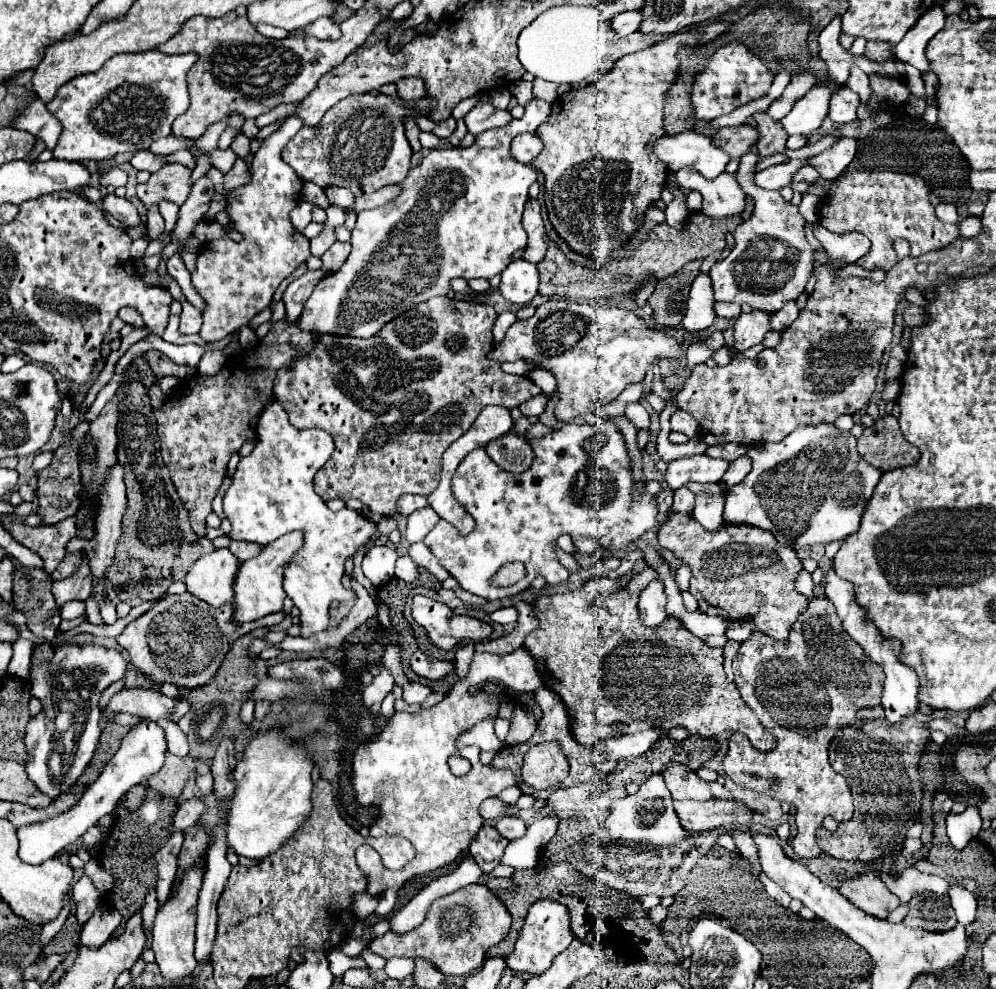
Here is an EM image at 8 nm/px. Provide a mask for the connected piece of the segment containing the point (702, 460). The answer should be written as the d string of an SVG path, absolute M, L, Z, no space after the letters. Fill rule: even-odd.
M706 454L684 456L668 462L664 480L672 490L686 486L688 482L720 482L726 468L728 468L726 460L716 460Z

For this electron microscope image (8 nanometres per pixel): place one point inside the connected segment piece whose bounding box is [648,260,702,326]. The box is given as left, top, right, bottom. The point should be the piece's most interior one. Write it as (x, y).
(669, 299)

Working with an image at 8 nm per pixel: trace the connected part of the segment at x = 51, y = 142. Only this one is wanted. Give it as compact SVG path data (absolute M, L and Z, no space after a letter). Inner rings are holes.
M40 98L28 102L28 106L12 118L10 126L26 130L26 132L42 138L46 148L50 148L50 150L56 146L58 136L62 132L60 122L46 110L46 104Z

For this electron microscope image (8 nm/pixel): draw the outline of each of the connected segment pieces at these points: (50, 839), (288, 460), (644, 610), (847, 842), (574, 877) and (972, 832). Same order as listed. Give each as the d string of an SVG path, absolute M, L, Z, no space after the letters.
M144 718L138 724L134 724L130 728L130 732L124 736L120 750L106 764L100 778L94 784L90 784L90 788L78 800L78 804L74 804L70 810L66 810L60 816L54 816L46 822L26 824L26 826L18 828L18 840L20 840L18 856L20 856L20 860L26 864L42 864L44 860L54 858L66 846L74 844L90 826L96 826L102 816L106 816L114 810L114 804L122 798L122 794L126 790L130 790L136 784L148 782L148 778L164 766L166 752L168 752L166 734L154 720Z
M274 401L264 407L256 434L256 448L250 456L240 460L232 486L224 496L224 514L232 524L232 540L270 544L286 532L304 532L304 546L286 568L284 590L302 612L300 636L306 638L330 628L328 610L332 600L348 600L354 596L354 592L340 582L344 576L344 562L374 538L376 526L350 508L332 512L314 492L312 478L334 452L334 440L328 432L294 428L282 405Z
M652 580L640 594L640 618L646 626L658 626L668 614L666 614L666 594L664 594L664 582Z
M906 718L906 722L898 722L898 726L890 726L886 720L862 720L854 726L846 726L838 732L834 742L830 744L828 756L832 766L840 766L840 774L852 782L852 792L856 792L856 810L850 822L840 822L836 832L828 832L826 828L818 828L816 840L822 852L842 858L842 860L860 860L872 862L886 854L898 854L902 848L902 840L906 838L908 828L918 820L922 784L918 776L918 762L928 740L930 732L924 722L916 718Z
M556 862L556 864L548 864L546 868L542 868L540 872L536 870L516 870L512 874L512 878L516 880L518 884L518 892L504 892L504 890L496 890L498 896L506 902L510 914L512 914L512 928L508 932L508 936L498 944L498 946L492 946L490 948L490 956L498 956L498 958L508 958L514 950L514 942L516 942L516 916L518 914L526 914L526 906L518 906L518 904L530 904L530 902L536 902L536 900L542 900L542 898L548 898L548 900L554 900L554 902L562 902L568 906L570 910L570 916L572 916L572 932L576 938L582 940L582 932L598 932L598 916L624 916L626 910L624 910L624 902L634 902L632 896L624 894L624 892L618 892L594 878L588 878L588 876L582 876L570 862Z
M968 806L962 814L948 814L946 816L946 830L952 846L956 850L966 848L970 840L974 840L980 832L980 814L974 810L974 806Z

